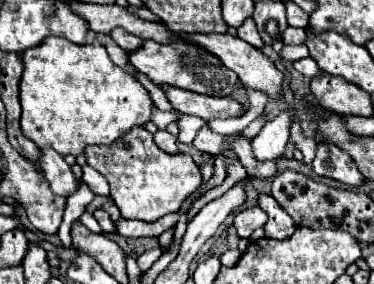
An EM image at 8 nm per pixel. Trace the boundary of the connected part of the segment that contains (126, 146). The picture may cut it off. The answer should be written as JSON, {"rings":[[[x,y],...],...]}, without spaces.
{"rings":[[[134,127],[134,131],[124,133],[116,143],[108,147],[88,145],[84,155],[86,163],[108,179],[110,195],[124,219],[156,221],[168,213],[174,213],[180,209],[182,201],[202,183],[200,169],[192,157],[182,153],[164,153],[154,143],[152,133],[142,127]]]}

